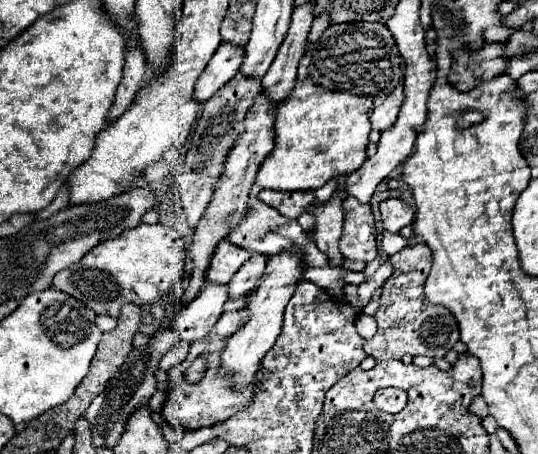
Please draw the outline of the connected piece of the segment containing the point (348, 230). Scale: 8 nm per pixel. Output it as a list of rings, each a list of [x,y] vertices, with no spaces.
[[[353,197],[343,199],[343,235],[339,239],[339,251],[351,261],[373,261],[377,257],[377,231],[371,215],[371,207],[357,203]]]

